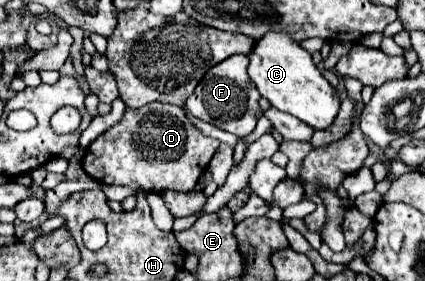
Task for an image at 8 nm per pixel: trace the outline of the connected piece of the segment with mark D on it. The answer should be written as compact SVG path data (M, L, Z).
M150 103L140 109L126 109L122 121L114 127L110 127L106 133L102 133L96 141L90 143L86 149L86 155L82 159L84 171L104 183L104 185L126 185L130 189L142 189L142 191L154 191L160 193L164 189L174 191L192 191L200 179L200 175L206 171L212 155L216 153L220 141L202 135L188 119L182 107L168 105L168 103Z

